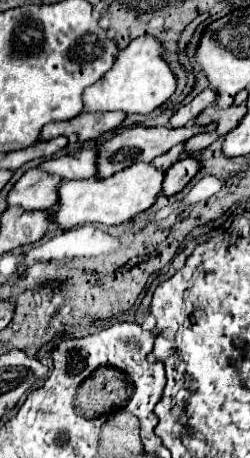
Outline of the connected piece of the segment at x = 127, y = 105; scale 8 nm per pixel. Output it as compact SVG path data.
M140 36L130 42L128 48L120 50L116 66L104 74L96 84L84 90L86 112L108 112L122 110L126 114L150 114L162 106L176 90L176 76L168 62L160 56L162 42L152 36Z

